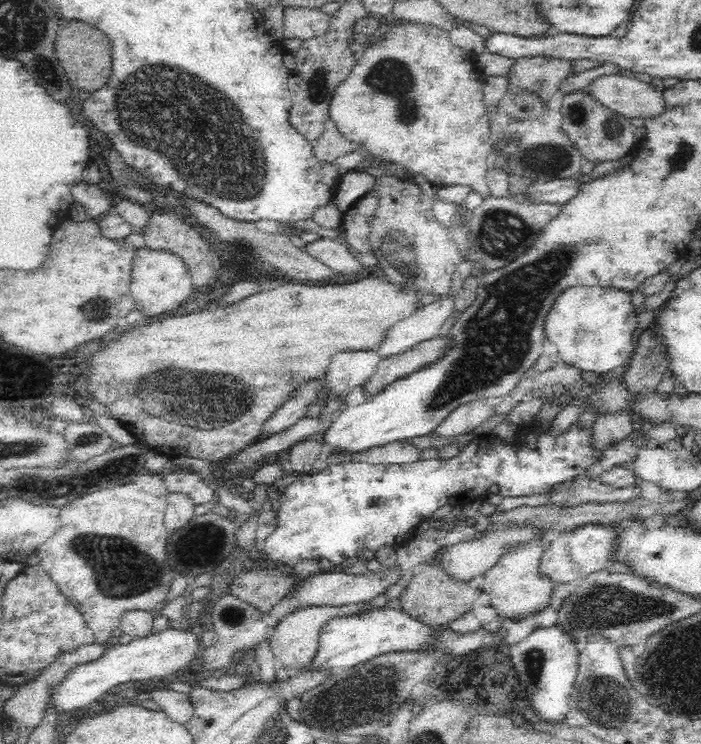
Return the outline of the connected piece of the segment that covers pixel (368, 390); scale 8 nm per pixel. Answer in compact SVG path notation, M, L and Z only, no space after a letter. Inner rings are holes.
M450 332L447 336L436 335L400 354L381 359L376 372L364 385L364 393L369 398L402 377L438 364L454 347L455 340Z

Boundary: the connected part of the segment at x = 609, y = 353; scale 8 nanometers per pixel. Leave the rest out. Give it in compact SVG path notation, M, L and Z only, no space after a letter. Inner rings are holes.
M598 285L565 289L555 298L544 322L545 336L556 344L558 358L598 374L623 366L633 350L632 332L637 327L630 296L628 291Z

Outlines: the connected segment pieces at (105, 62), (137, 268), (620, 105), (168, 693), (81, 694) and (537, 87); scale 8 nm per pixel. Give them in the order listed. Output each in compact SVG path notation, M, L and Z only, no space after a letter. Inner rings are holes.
M64 21L66 26L60 28L54 40L54 55L60 62L62 69L66 71L69 83L74 84L78 90L94 92L104 82L108 82L110 76L110 43L108 38L100 30L83 21Z
M148 248L137 249L132 263L131 288L136 310L146 319L166 314L182 306L194 292L191 274L180 257Z
M618 73L599 77L586 86L585 92L602 107L629 120L656 116L664 108L661 93L650 83Z
M156 685L146 691L149 698L156 702L158 710L162 711L172 722L184 725L192 718L192 701L190 694L174 691L170 688Z
M168 628L159 633L151 633L146 637L133 637L128 644L115 642L112 648L105 650L100 658L72 666L62 680L49 692L46 703L54 708L56 716L68 714L83 708L92 708L106 695L116 691L118 684L130 680L159 680L179 669L184 669L198 652L196 636L189 630Z
M536 57L516 60L514 74L506 81L509 90L528 88L537 92L546 102L557 85L568 76L574 75L576 69L570 61L558 61L552 58Z

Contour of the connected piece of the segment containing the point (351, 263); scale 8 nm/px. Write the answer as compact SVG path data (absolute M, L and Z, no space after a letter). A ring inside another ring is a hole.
M320 237L317 241L307 244L306 250L338 274L358 274L364 270L364 265L354 257L343 239Z

